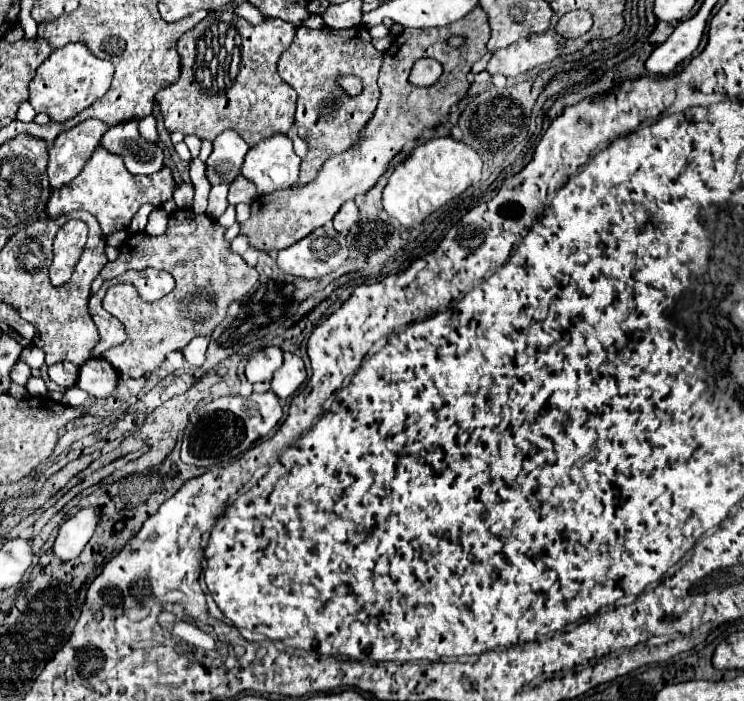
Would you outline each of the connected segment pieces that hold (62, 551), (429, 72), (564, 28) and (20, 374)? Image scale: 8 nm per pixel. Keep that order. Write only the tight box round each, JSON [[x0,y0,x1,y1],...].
[[53,507,99,561],[409,57,441,87],[555,9,591,37],[11,361,31,387]]

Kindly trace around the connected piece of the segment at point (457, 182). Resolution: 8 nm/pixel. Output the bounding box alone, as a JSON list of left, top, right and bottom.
[383,137,481,227]

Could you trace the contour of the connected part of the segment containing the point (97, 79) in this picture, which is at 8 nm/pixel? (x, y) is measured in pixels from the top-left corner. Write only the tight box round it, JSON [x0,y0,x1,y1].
[29,43,113,121]

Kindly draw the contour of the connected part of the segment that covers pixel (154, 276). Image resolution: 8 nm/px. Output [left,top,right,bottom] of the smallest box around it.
[115,269,175,301]

